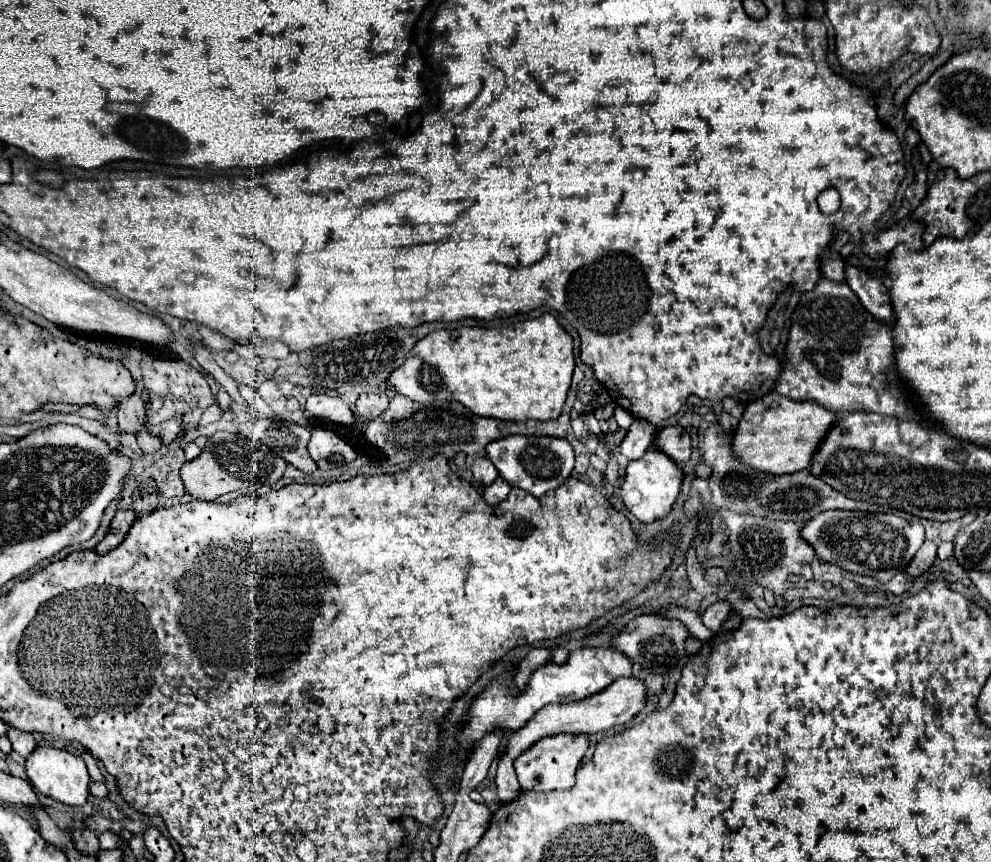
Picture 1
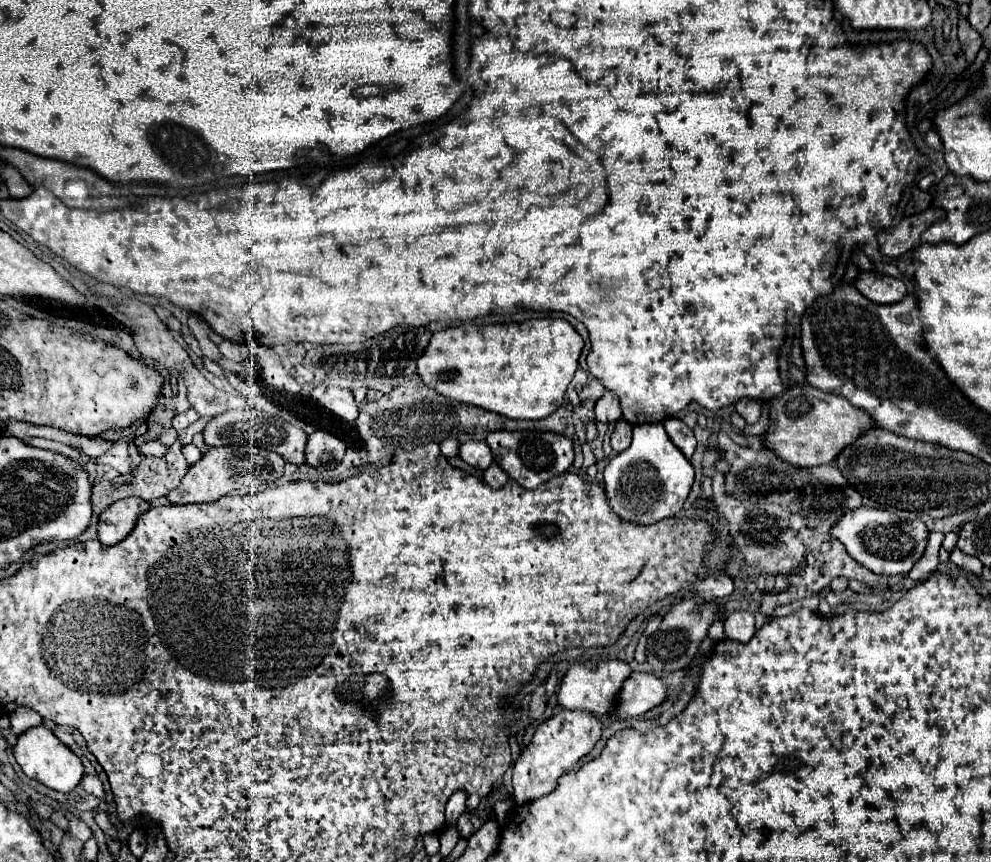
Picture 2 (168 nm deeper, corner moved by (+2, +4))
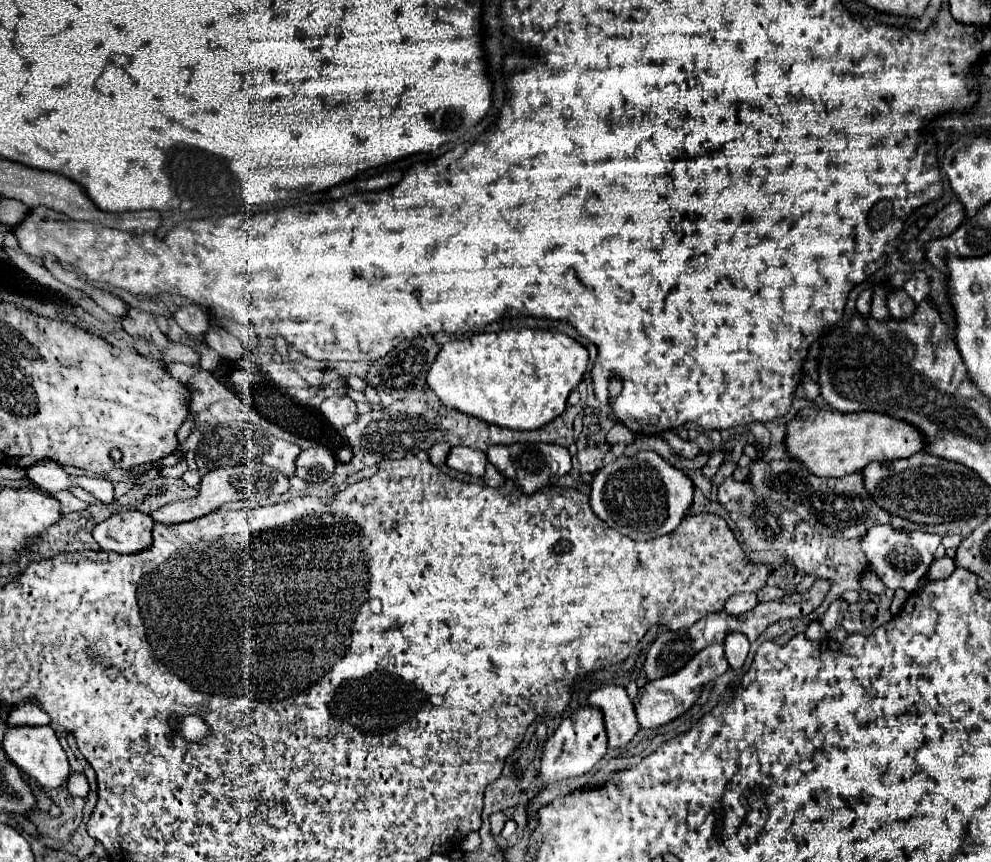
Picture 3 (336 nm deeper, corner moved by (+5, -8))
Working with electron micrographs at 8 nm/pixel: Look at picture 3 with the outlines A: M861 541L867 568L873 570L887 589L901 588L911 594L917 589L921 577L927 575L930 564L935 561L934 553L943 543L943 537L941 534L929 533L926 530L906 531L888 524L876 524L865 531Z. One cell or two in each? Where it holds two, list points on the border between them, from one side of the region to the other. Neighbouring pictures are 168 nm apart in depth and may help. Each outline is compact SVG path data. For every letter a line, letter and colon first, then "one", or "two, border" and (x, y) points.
A: one

